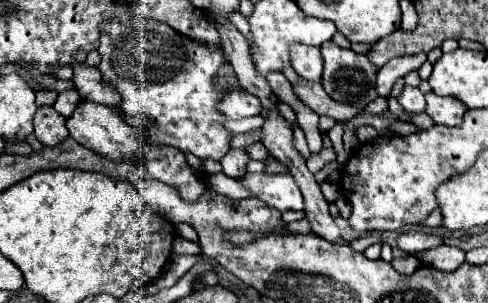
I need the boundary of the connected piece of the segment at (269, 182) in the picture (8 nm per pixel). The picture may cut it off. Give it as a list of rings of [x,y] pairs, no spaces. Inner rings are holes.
[[[243,174],[239,184],[269,208],[279,212],[303,210],[303,196],[291,174]]]

